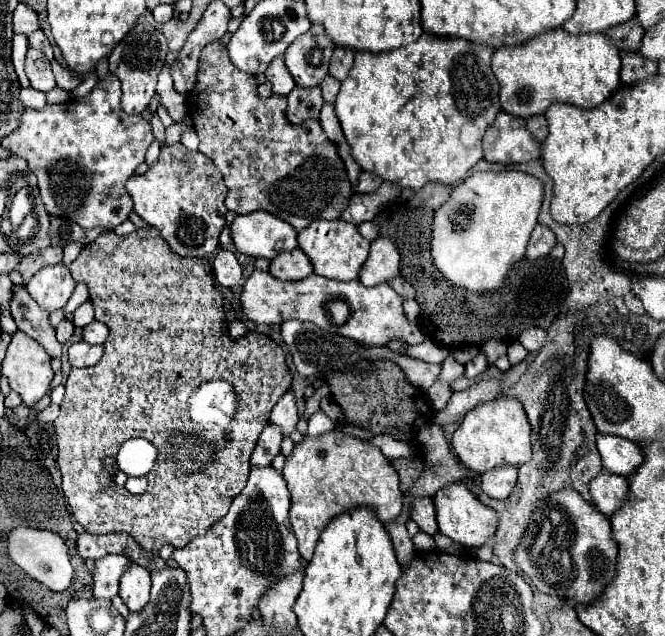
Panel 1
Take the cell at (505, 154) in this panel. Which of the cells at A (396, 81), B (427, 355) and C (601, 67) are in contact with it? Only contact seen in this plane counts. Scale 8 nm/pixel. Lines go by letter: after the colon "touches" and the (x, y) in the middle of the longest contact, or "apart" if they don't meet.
A: touches (484, 133)
B: apart
C: touches (513, 114)

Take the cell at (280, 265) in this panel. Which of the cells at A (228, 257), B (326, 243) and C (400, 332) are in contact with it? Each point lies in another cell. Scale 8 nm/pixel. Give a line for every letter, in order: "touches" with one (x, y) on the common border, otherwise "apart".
A: apart
B: touches (307, 257)
C: touches (287, 280)

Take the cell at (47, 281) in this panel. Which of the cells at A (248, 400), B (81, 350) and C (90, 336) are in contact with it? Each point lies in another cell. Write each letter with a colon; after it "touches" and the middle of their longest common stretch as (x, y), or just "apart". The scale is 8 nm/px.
A: touches (71, 275)
B: apart
C: apart

